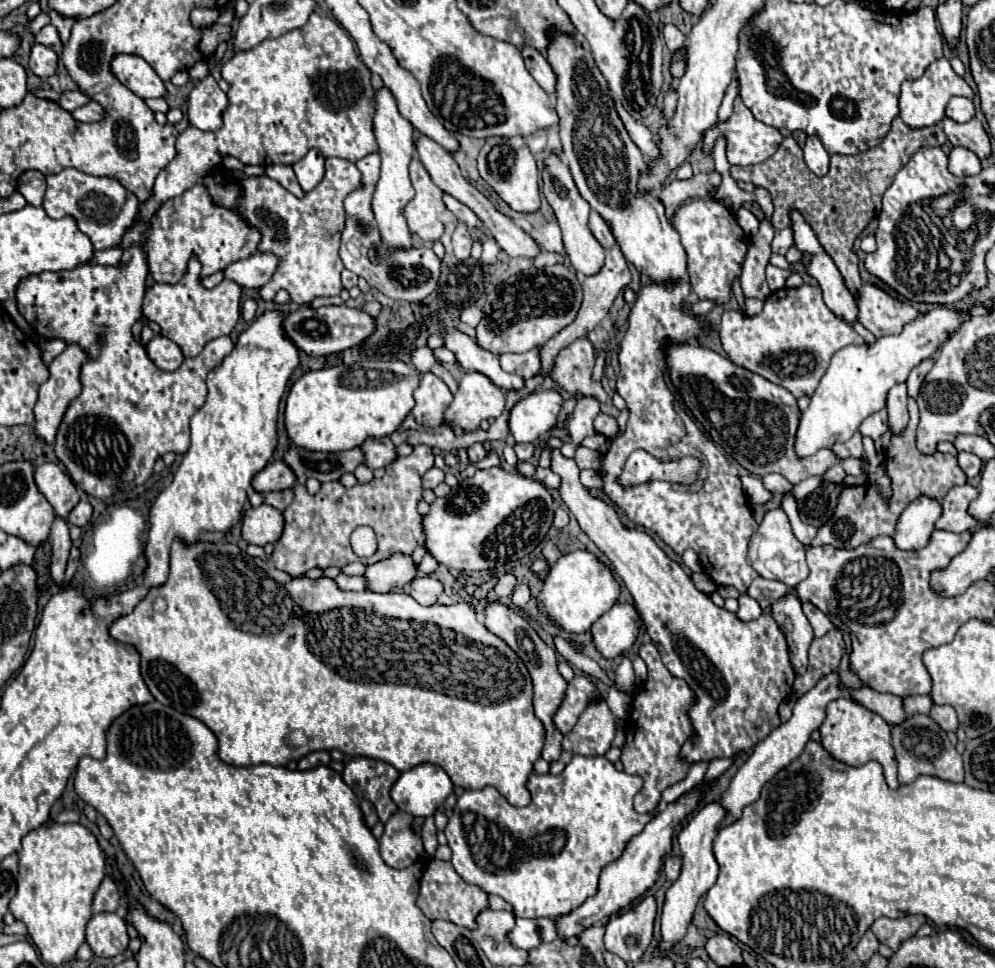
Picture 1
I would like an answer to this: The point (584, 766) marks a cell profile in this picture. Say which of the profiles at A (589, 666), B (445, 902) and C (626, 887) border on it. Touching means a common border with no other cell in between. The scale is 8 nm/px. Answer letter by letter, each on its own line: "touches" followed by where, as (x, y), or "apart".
A: apart
B: touches (467, 881)
C: touches (605, 866)

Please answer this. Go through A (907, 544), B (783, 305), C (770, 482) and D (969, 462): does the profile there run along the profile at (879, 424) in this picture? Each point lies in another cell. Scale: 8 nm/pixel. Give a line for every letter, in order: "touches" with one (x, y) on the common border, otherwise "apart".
A: apart
B: apart
C: apart
D: apart

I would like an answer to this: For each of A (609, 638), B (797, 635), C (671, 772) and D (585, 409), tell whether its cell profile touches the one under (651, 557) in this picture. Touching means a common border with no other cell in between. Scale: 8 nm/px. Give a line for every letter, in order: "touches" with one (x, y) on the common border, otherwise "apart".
A: touches (637, 612)
B: touches (786, 643)
C: touches (690, 708)
D: touches (565, 456)

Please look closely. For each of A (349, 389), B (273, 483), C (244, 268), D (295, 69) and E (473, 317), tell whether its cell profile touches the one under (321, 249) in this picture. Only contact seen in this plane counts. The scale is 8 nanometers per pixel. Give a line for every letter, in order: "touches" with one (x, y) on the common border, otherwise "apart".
A: apart
B: apart
C: touches (275, 267)
D: touches (341, 158)
E: apart

